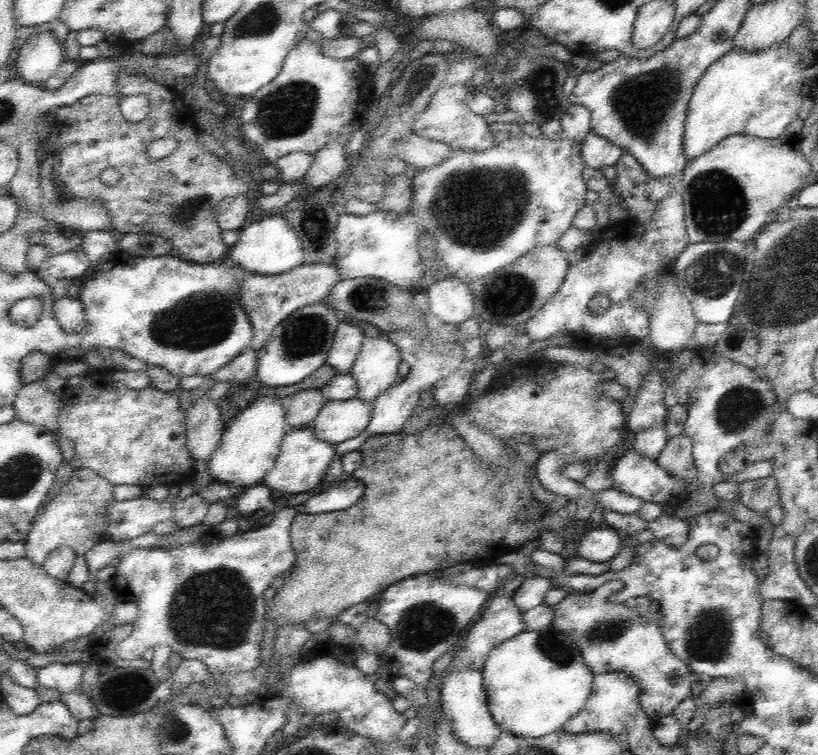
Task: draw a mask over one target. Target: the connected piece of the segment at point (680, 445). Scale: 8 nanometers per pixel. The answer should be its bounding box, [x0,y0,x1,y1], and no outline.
[656,434,696,484]

